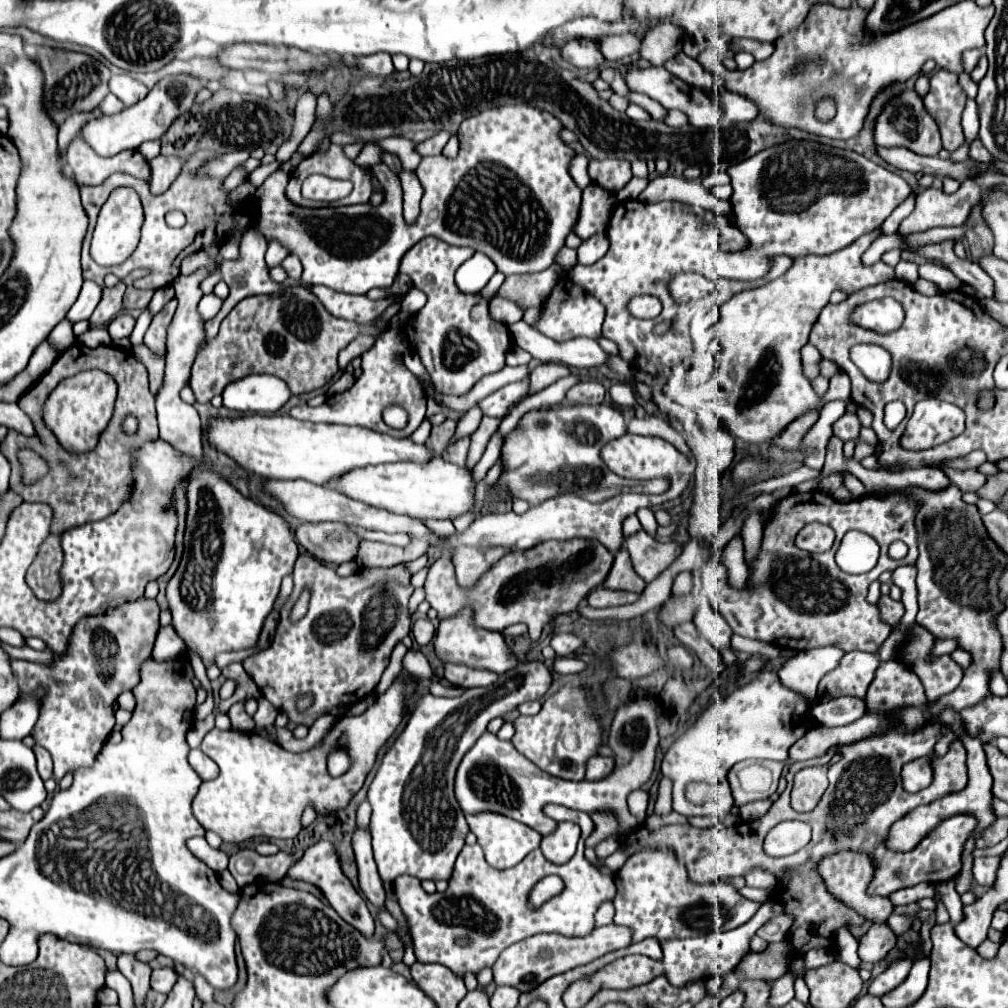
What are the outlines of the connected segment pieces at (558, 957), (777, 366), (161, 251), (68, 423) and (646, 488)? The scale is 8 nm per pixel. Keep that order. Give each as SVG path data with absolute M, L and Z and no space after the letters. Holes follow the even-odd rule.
M615 923L605 925L605 927L597 927L589 937L569 939L569 937L555 935L555 933L533 935L529 939L513 943L511 947L507 947L501 953L501 957L493 965L493 981L497 985L515 987L519 993L529 993L553 975L565 973L565 971L569 971L569 969L573 969L581 963L589 963L595 957L601 957L609 951L623 949L623 947L631 945L631 937L633 937L633 931L629 927L621 927L621 925L615 925Z
M879 231L859 237L853 245L849 245L849 249L831 253L831 257L797 257L793 267L779 279L733 295L721 307L717 329L717 339L723 345L721 365L717 367L717 375L713 375L717 377L717 385L709 381L705 387L707 391L701 395L695 391L695 387L691 393L691 385L687 385L687 407L693 405L695 397L697 407L705 405L715 411L721 425L747 443L769 441L789 421L817 407L819 397L813 391L811 381L803 375L799 351L809 341L811 327L815 325L823 307L829 303L829 295L835 289L855 293L869 285L895 279L895 269L885 263L875 263L871 267L861 265L863 251L877 237Z
M201 149L201 151L195 151L193 155L189 155L187 161L185 161L185 165L183 165L183 169L181 169L181 173L179 173L179 177L161 195L153 195L147 181L135 179L135 177L125 175L125 173L111 175L101 185L79 185L81 203L83 203L83 209L85 209L87 217L89 217L89 231L93 231L97 215L99 215L99 209L103 207L103 203L107 201L107 197L111 195L111 191L117 189L117 187L133 187L137 193L141 193L141 203L143 203L143 209L145 209L145 223L143 223L143 229L141 229L139 247L125 261L125 265L117 265L117 267L105 269L105 267L99 267L97 263L93 263L93 259L89 259L89 231L87 231L87 237L83 241L83 255L81 255L81 261L83 261L83 279L95 281L97 285L103 287L103 277L107 273L113 273L119 279L123 279L133 269L149 269L151 273L147 277L143 277L143 279L137 279L133 283L133 287L135 289L153 289L153 291L157 291L157 289L169 285L171 281L175 281L175 277L179 275L181 261L189 253L201 251L203 247L223 245L227 239L231 239L239 231L239 227L235 223L235 215L237 213L241 213L241 215L255 213L255 203L249 203L249 201L231 201L231 189L223 187L223 179L207 177L207 175L197 175L197 171L205 167L205 163L209 163L211 159L217 159L217 157L221 157L221 155L215 153L215 151L207 151L207 149ZM173 209L179 209L179 211L185 213L185 217L187 217L185 227L171 229L171 227L165 225L165 213L173 211Z
M97 369L77 373L75 377L61 381L61 385L57 385L57 391L49 395L49 401L45 403L45 423L53 429L65 449L75 453L91 451L97 445L99 433L107 427L113 415L115 395L117 385L107 373L101 373Z
M577 405L577 407L565 407L565 409L537 409L529 411L517 425L517 429L505 439L503 443L503 457L505 457L505 471L501 479L497 481L497 493L501 493L501 499L505 495L509 497L523 497L531 505L541 503L545 497L553 497L557 493L577 493L579 497L585 497L587 501L603 501L605 497L613 497L617 493L665 493L669 489L669 479L649 479L649 481L629 481L623 477L617 477L611 473L601 459L601 449L627 433L625 417L619 409L611 405Z

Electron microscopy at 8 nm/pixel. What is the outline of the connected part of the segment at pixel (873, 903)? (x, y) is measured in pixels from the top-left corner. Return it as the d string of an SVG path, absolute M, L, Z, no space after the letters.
M841 849L841 851L825 855L821 861L817 861L815 869L817 869L817 875L825 883L825 889L835 899L839 899L843 905L851 907L853 911L857 911L865 919L869 919L873 923L885 923L887 917L891 915L893 903L887 897L867 893L867 887L869 887L869 883L873 879L873 873L875 873L875 857L871 853L853 851L853 849Z

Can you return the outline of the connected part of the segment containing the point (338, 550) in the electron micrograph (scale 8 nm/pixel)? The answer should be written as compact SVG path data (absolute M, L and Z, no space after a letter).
M301 523L295 541L317 561L337 567L357 559L361 537L345 523Z

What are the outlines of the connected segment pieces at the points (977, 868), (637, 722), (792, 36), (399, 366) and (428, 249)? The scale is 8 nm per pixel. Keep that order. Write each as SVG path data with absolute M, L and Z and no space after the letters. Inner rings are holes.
M977 857L973 863L973 877L979 885L983 887L993 887L997 879L997 869L999 869L1001 857Z
M635 697L627 701L611 723L611 731L607 737L607 745L613 751L615 767L613 771L599 781L565 781L545 771L539 771L527 757L523 757L511 741L501 741L497 735L485 731L477 743L463 757L457 777L455 777L455 793L461 809L465 813L499 813L505 817L513 817L523 825L547 835L553 831L553 821L547 819L541 809L547 803L565 805L575 811L585 813L611 813L617 823L617 835L625 837L625 833L637 831L643 821L631 815L627 807L627 795L635 789L641 789L649 781L655 769L655 753L659 747L657 735L657 717L655 717L655 701L647 697Z
M961 1L949 9L935 13L929 19L907 25L905 29L889 37L881 37L881 41L873 41L873 45L861 45L865 13L867 11L861 7L837 9L833 5L815 5L805 23L801 23L793 33L789 33L789 37L781 37L781 41L775 43L775 53L769 59L755 61L749 69L743 71L729 71L723 65L723 51L717 49L705 49L703 53L699 53L697 61L701 61L701 65L705 65L705 69L709 69L711 73L717 73L717 77L725 81L725 87L729 91L741 93L755 101L757 107L765 113L765 117L769 117L769 121L777 121L777 125L783 127L799 127L815 135L825 135L829 139L851 139L861 131L869 103L879 93L879 89L893 81L907 81L909 77L917 75L927 59L935 59L939 67L949 69L953 73L963 73L961 55L967 49L985 47L985 29L995 15L995 7L979 7L975 1ZM825 97L833 99L837 109L835 117L829 121L821 121L815 115L817 103Z
M387 329L377 343L361 355L363 359L363 375L353 383L351 389L331 395L323 405L311 407L307 403L295 405L289 415L293 419L303 419L303 421L315 421L315 423L341 423L341 425L361 425L373 431L389 433L393 437L409 437L425 419L425 409L427 409L427 397L425 391L419 383L419 379L405 367L403 363L403 353L409 349L409 341L403 335L401 329ZM399 403L405 405L409 413L409 423L405 429L391 429L383 423L381 411L391 405Z
M425 237L413 249L409 249L409 253L405 253L405 257L401 259L401 273L407 273L413 281L413 287L425 291L429 297L427 305L405 325L405 333L409 335L409 339L419 339L417 351L421 355L423 365L431 371L431 375L433 375L433 355L439 355L439 393L443 393L443 395L457 395L457 397L467 395L479 379L483 379L485 375L497 373L505 367L505 355L511 349L509 329L507 329L507 325L491 319L489 307L487 307L489 303L481 297L465 295L455 287L453 275L455 275L457 267L461 263L465 263L467 257L471 257L473 253L475 251L469 247L453 247L453 245L441 243L433 237L431 239Z

